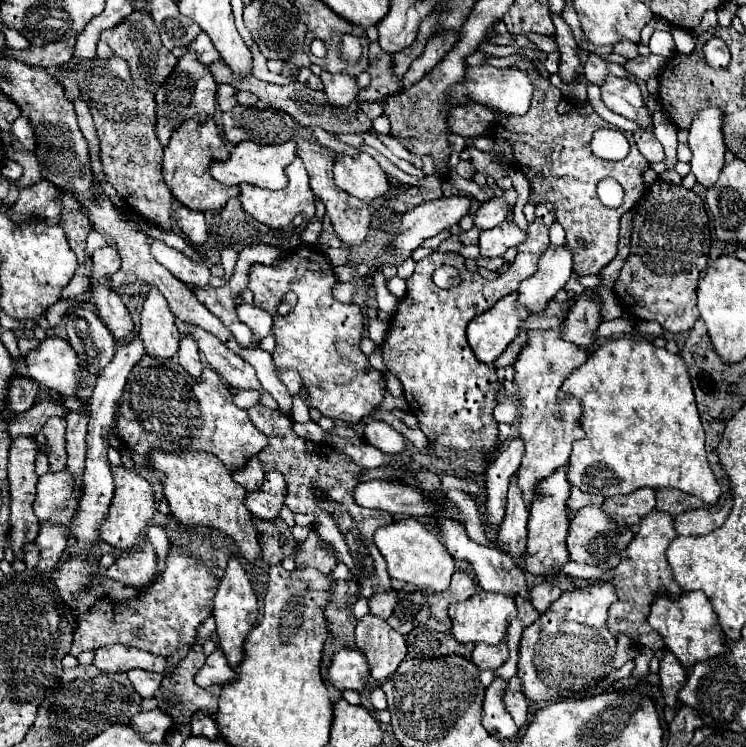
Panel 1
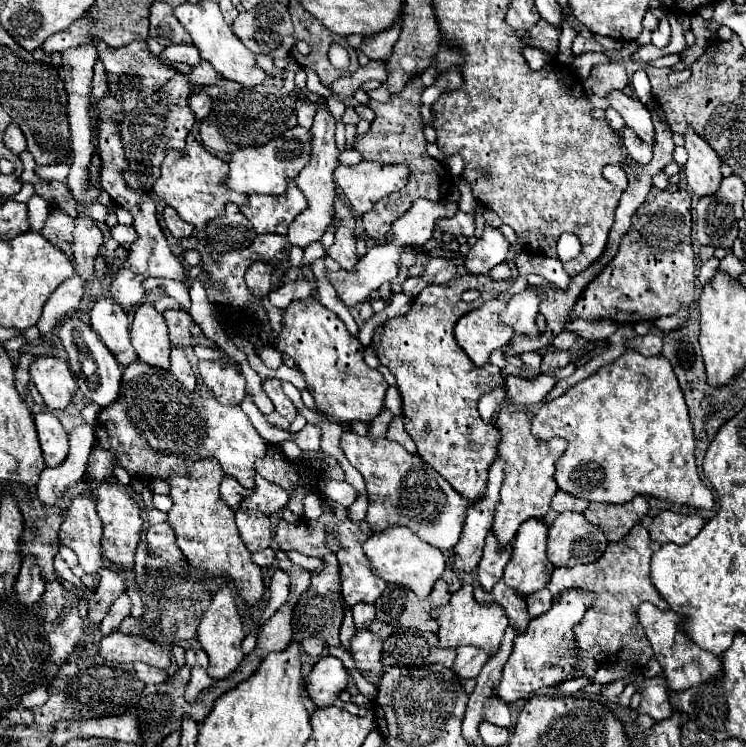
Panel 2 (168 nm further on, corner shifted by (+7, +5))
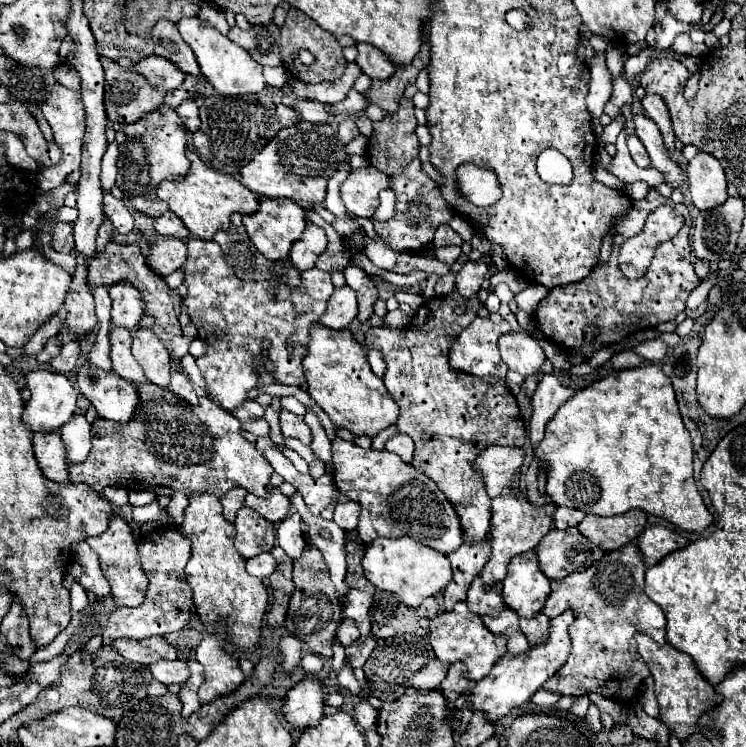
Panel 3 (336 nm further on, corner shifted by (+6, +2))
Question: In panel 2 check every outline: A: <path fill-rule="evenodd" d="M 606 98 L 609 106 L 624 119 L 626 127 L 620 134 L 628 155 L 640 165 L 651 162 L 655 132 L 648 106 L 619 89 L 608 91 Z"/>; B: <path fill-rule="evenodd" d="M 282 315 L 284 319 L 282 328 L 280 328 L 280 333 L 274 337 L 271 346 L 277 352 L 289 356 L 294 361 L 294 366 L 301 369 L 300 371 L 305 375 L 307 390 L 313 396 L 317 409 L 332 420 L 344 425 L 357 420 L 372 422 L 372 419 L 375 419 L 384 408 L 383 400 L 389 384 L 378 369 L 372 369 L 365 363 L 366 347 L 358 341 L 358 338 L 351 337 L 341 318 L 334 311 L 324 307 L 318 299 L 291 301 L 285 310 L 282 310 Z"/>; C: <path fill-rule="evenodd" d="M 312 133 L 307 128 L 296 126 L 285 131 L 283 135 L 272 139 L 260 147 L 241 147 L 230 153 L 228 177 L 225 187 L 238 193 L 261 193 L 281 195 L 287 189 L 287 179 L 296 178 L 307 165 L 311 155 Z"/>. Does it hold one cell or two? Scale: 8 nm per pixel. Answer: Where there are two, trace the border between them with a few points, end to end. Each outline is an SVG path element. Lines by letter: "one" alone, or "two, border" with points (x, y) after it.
A: two, border (626, 127), (628, 126), (639, 137), (652, 144)
B: one
C: one

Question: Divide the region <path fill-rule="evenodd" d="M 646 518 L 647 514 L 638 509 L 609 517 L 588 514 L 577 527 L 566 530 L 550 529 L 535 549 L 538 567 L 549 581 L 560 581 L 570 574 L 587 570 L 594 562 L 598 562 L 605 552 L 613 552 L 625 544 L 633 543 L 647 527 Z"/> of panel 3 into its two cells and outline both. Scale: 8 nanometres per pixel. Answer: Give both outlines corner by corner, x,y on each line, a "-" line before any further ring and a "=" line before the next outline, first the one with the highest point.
629,510
624,515
596,517
585,515
584,521
577,526
580,534
596,544
600,551
613,552
631,544
647,527
647,514
642,510
=
577,527
550,529
536,546
538,567
549,581
560,581
570,574
587,570
604,551
580,534

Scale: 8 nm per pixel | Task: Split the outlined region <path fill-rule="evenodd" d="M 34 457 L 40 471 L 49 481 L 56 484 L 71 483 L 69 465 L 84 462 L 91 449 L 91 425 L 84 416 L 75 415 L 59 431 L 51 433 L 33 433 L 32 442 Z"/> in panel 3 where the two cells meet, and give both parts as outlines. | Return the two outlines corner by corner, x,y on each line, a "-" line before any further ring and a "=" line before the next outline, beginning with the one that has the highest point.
75,415
59,429
67,455
67,465
84,462
91,449
91,425
84,416
=
59,431
33,433
31,444
43,476
56,484
68,485
71,483
66,449

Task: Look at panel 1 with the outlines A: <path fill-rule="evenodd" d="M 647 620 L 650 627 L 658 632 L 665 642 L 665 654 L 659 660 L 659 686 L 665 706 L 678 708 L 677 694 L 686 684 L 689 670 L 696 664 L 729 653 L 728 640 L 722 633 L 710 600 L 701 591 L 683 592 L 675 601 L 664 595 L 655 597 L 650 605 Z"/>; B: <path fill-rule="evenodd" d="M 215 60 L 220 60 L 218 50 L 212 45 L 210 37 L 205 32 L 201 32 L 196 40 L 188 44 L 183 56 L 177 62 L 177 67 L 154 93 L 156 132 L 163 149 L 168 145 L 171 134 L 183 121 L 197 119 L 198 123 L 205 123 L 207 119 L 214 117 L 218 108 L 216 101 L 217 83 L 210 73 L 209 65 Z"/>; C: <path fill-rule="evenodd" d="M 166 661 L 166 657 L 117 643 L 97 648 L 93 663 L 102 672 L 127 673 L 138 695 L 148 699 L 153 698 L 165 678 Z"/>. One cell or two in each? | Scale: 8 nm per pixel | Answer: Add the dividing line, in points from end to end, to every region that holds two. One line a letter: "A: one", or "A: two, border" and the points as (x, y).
A: two, border (665, 649), (677, 659), (688, 670)
B: two, border (186, 48), (191, 49), (195, 53), (196, 58), (208, 66)
C: two, border (127, 673), (135, 668), (164, 673)

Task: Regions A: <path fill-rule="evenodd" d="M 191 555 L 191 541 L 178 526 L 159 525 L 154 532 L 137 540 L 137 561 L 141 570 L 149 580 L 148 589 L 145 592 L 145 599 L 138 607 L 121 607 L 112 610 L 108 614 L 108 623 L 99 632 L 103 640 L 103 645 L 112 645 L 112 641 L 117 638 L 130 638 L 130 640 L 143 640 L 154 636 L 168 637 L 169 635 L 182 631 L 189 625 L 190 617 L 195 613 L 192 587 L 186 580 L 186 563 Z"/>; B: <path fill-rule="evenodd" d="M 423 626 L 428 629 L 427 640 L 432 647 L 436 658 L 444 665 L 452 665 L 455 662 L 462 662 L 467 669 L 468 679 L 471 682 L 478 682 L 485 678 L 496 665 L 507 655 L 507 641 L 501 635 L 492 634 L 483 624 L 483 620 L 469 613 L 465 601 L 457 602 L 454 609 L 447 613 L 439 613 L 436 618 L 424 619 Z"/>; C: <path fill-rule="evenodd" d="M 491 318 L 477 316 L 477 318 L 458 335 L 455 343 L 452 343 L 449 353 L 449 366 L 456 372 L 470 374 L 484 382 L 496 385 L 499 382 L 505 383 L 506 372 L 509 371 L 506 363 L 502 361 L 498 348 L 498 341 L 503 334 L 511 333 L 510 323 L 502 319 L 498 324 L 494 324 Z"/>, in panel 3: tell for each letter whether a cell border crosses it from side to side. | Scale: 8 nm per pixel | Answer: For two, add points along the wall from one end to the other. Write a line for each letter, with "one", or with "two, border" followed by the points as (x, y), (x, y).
A: one
B: one
C: one

